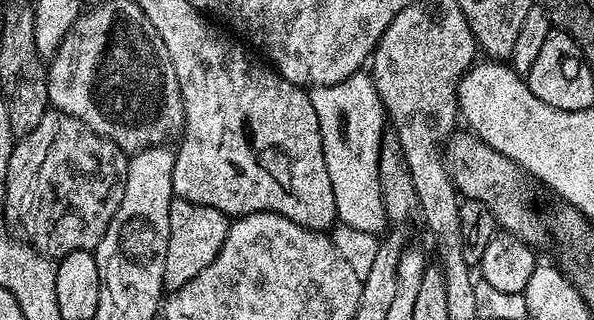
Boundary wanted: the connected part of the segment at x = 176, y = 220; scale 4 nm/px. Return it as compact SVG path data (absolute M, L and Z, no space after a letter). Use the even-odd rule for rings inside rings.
M179 198L170 202L170 242L166 246L165 289L175 290L186 286L190 278L198 278L198 274L202 274L202 270L206 270L206 266L218 258L218 250L222 250L222 242L226 242L229 223L229 217L210 206Z

